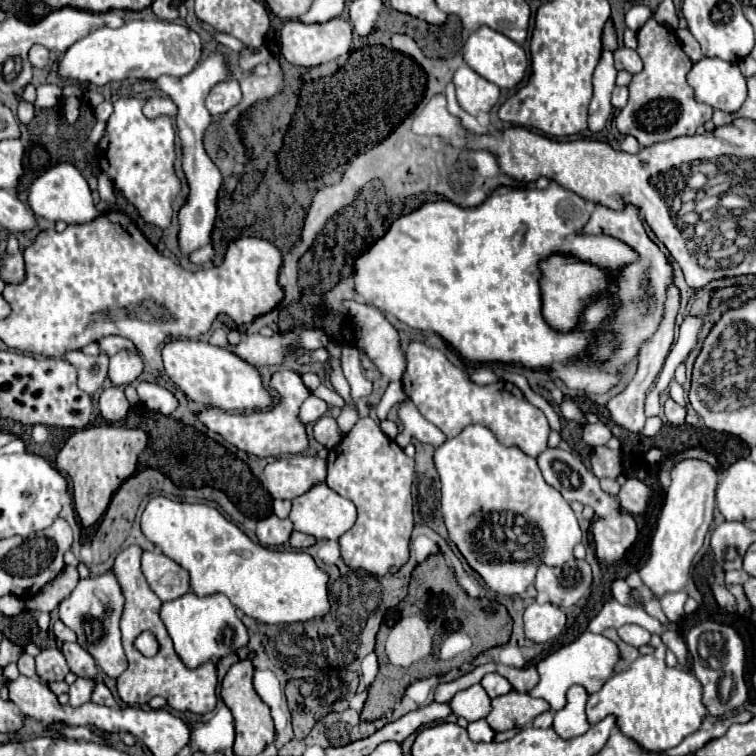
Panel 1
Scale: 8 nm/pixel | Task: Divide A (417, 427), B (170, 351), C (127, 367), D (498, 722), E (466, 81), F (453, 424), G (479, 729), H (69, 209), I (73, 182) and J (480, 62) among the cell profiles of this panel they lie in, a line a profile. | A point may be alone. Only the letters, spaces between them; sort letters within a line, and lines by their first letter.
A
B
C
D
E
F
G
H I
J

